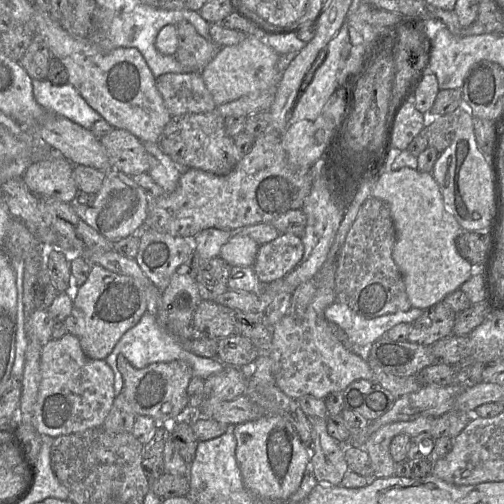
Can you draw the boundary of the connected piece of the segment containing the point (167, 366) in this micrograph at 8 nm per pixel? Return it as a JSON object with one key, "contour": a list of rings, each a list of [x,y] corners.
{"contour":[[[119,355],[117,366],[124,380],[122,392],[136,416],[149,416],[160,426],[170,426],[179,420],[191,418],[187,388],[192,377],[192,369],[188,363],[175,360],[153,363],[137,369],[124,356]]]}

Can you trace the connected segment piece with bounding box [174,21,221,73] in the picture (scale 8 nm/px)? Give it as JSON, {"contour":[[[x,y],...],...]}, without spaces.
{"contour":[[[188,21],[175,25],[177,33],[177,61],[185,67],[185,72],[200,72],[214,58],[221,47],[212,40],[200,36]]]}

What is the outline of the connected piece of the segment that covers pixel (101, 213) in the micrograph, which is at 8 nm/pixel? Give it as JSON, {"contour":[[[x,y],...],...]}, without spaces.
{"contour":[[[108,170],[103,185],[96,194],[93,205],[72,202],[75,213],[105,238],[115,241],[139,233],[144,227],[151,204],[150,198],[132,177],[115,170]]]}

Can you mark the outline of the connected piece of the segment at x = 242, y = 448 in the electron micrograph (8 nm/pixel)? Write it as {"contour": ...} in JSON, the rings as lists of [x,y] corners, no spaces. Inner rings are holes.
{"contour":[[[268,414],[257,420],[229,426],[236,439],[236,459],[245,487],[262,502],[285,502],[299,489],[309,470],[311,453],[293,425],[284,417]]]}

